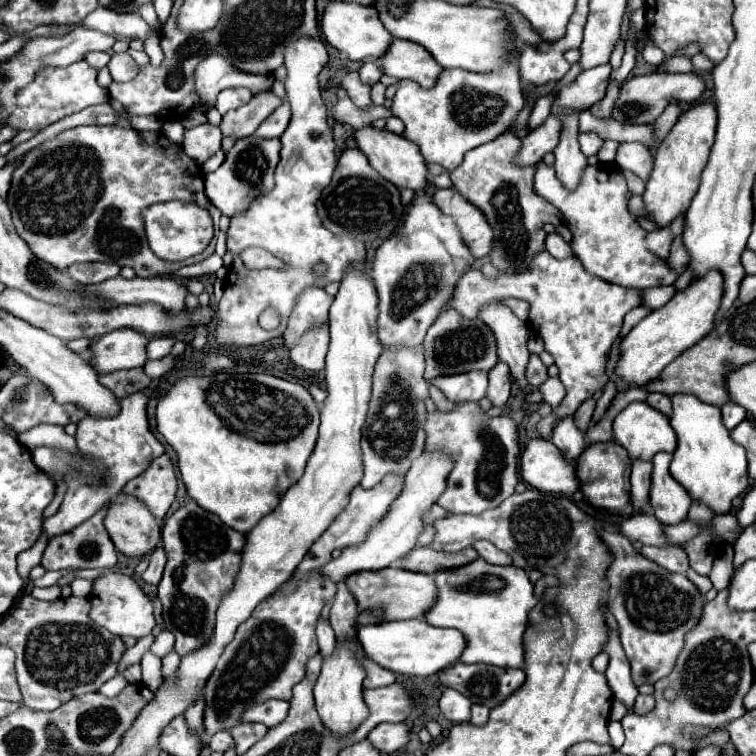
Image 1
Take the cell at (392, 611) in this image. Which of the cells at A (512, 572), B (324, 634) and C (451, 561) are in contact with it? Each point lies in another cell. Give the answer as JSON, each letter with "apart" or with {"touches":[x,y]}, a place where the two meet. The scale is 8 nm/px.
{"A":{"touches":[436,598]},"B":"apart","C":{"touches":[413,570]}}

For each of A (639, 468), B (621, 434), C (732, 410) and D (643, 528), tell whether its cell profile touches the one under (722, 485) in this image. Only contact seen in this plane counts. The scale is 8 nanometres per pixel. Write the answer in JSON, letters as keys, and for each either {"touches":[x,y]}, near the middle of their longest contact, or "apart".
{"A":"apart","B":{"touches":[675,433]},"C":{"touches":[722,419]},"D":"apart"}

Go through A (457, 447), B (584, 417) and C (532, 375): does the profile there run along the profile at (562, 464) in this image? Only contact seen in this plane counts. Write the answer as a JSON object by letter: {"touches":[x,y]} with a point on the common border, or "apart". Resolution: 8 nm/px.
{"A":{"touches":[520,463]},"B":"apart","C":"apart"}

